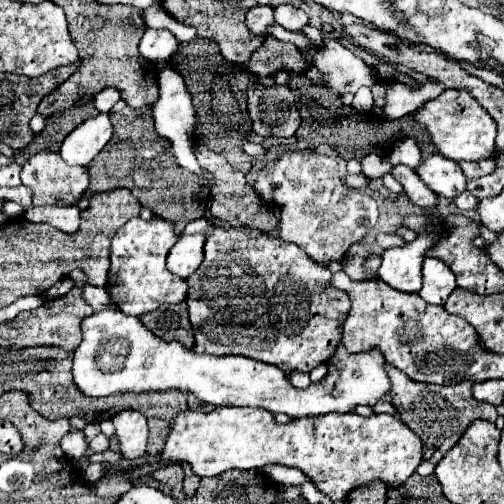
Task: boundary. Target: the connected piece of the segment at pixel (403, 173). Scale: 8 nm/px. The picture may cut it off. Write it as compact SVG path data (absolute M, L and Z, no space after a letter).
M396 165L396 167L392 169L392 175L396 177L396 181L402 183L404 195L406 195L416 207L434 209L434 205L436 205L434 199L438 199L438 197L436 197L436 193L434 193L432 189L428 189L428 187L424 185L424 181L420 181L420 177L418 177L418 173L416 173L414 169L410 169L410 167L406 167L406 165Z

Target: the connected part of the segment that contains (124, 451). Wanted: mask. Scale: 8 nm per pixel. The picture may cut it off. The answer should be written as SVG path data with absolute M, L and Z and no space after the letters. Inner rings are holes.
M120 411L112 417L116 437L120 441L120 455L124 459L138 459L146 453L148 425L146 417L138 411Z

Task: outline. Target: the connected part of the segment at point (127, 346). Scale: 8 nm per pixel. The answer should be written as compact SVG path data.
M84 285L84 299L92 305L94 315L86 317L82 321L82 343L74 351L74 367L72 377L74 385L88 397L108 397L114 393L124 391L166 391L166 389L180 389L194 393L200 401L216 405L216 407L264 407L272 413L286 413L288 417L314 417L314 415L326 415L330 411L354 411L356 405L374 405L378 399L388 397L390 393L390 379L384 369L384 357L380 353L356 353L350 355L342 345L336 349L336 353L330 357L328 375L322 383L310 385L308 389L296 389L290 385L288 377L282 369L276 369L268 363L260 363L248 357L230 355L230 357L212 357L212 355L198 355L192 349L186 349L178 341L162 341L154 333L150 333L138 317L130 317L120 313L116 305L112 305L112 299L108 297L104 287L92 287Z

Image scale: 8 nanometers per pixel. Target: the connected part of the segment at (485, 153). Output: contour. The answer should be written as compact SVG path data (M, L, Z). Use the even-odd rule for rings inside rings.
M446 89L436 99L426 101L420 109L412 113L412 117L426 127L432 143L438 153L452 161L482 161L492 157L496 123L492 117L478 105L478 101L468 91Z

